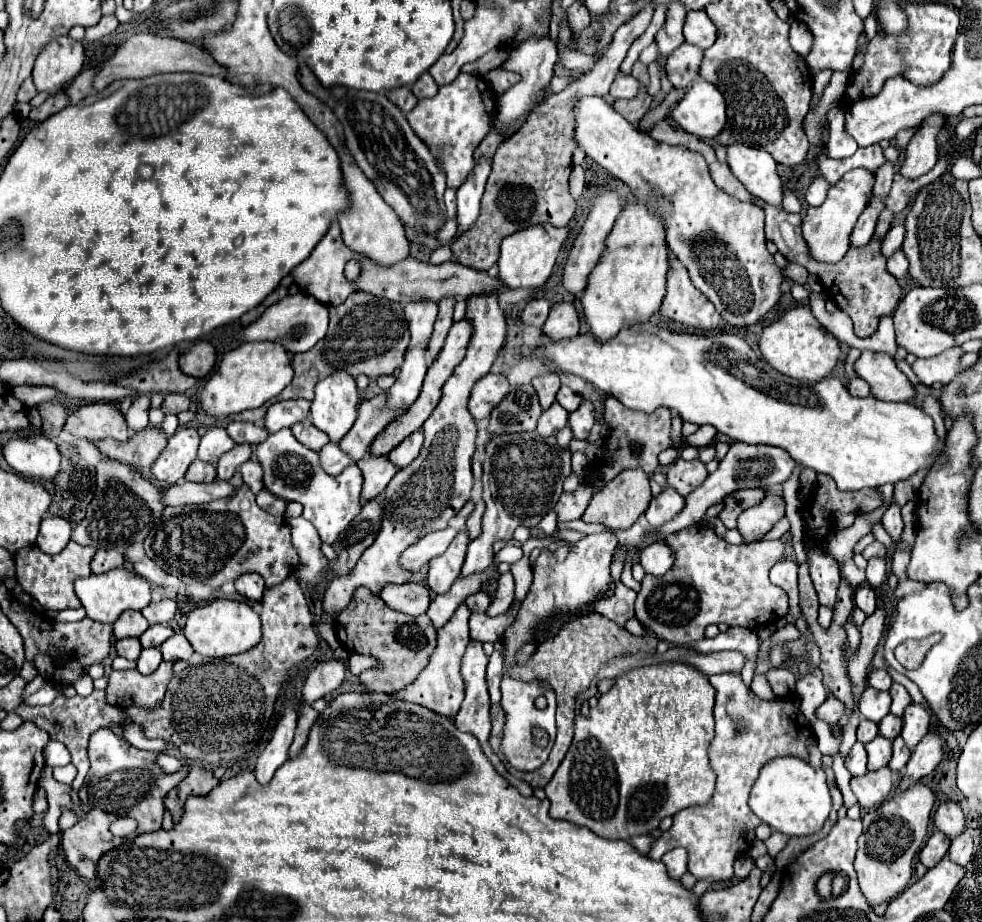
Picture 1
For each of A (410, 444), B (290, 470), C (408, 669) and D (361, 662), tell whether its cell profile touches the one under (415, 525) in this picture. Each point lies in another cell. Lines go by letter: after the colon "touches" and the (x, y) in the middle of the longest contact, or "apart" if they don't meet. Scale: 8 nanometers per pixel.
A: touches (414, 459)
B: touches (362, 481)
C: touches (353, 596)
D: apart

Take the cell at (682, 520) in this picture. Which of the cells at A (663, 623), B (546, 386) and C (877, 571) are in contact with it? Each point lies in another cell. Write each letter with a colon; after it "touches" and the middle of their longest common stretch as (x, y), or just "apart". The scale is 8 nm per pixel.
A: touches (682, 529)
B: apart
C: apart

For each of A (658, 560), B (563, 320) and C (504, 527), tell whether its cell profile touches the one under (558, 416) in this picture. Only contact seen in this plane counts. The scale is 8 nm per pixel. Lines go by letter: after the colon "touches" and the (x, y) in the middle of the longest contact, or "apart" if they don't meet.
A: apart
B: apart
C: touches (544, 436)

